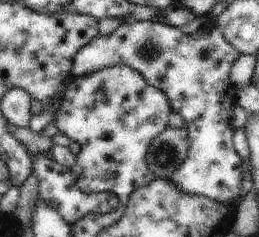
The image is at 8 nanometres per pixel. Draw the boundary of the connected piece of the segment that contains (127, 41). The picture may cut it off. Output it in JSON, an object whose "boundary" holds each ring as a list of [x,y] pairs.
{"boundary":[[[135,19],[119,25],[116,31],[110,36],[92,39],[86,47],[82,47],[70,69],[70,77],[75,80],[82,75],[96,73],[102,68],[110,66],[128,66],[134,71],[142,74],[148,85],[158,87],[164,91],[164,95],[170,101],[172,112],[178,113],[186,121],[186,131],[188,131],[188,141],[190,149],[188,155],[182,163],[182,167],[172,175],[172,181],[178,189],[190,195],[204,195],[210,197],[222,205],[234,205],[238,203],[242,195],[242,163],[243,159],[234,151],[233,129],[229,122],[229,111],[235,104],[234,90],[229,80],[230,71],[234,61],[240,57],[240,51],[232,47],[230,42],[222,35],[222,31],[217,27],[212,29],[200,29],[196,33],[184,34],[179,28],[163,24],[157,21]]]}

